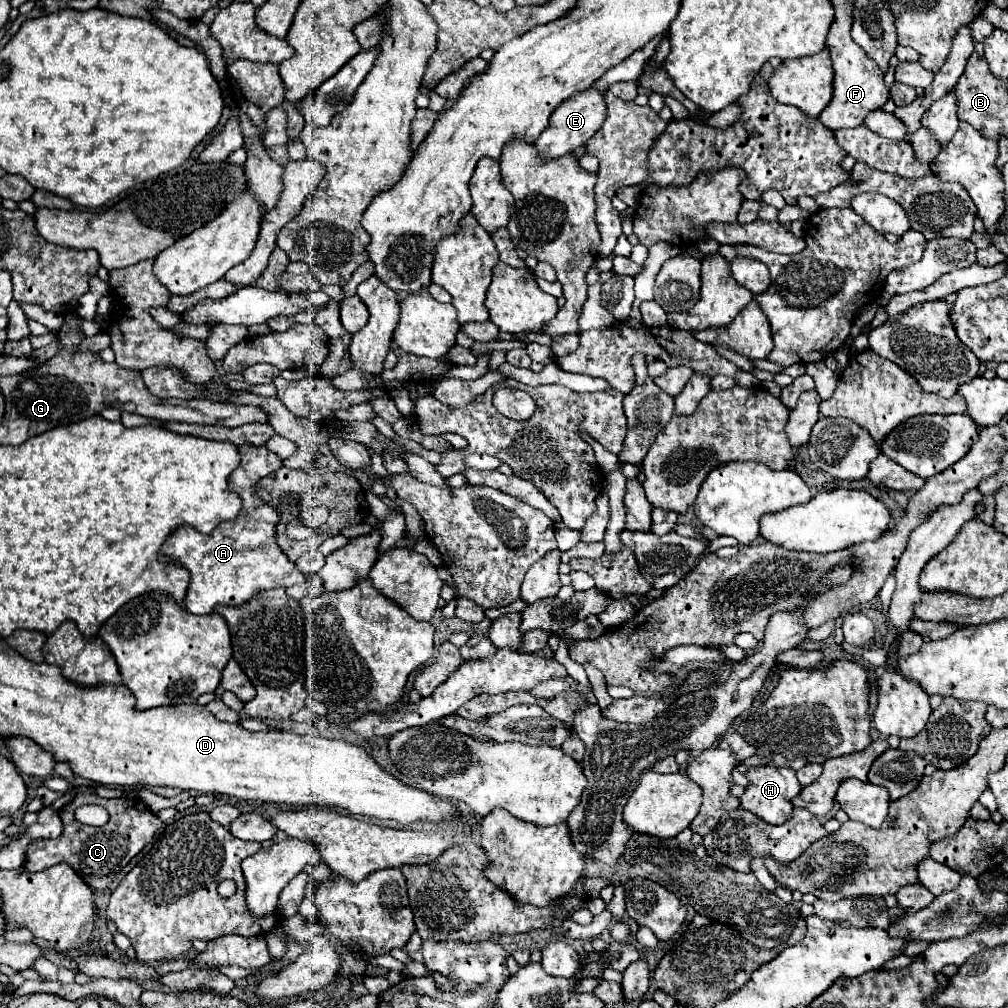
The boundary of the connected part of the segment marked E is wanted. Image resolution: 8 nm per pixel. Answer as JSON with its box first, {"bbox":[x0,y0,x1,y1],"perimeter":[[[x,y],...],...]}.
{"bbox":[536,89,606,159],"perimeter":[[[586,89],[580,93],[574,93],[570,99],[566,99],[550,117],[550,125],[544,129],[544,133],[538,137],[536,147],[542,157],[552,159],[566,153],[572,153],[582,143],[590,141],[592,135],[602,127],[606,119],[606,101],[598,89]]]}

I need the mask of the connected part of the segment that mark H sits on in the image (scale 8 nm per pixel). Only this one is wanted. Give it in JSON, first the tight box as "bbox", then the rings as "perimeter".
{"bbox":[740,765,802,825],"perimeter":[[[758,765],[746,775],[750,785],[740,797],[740,807],[756,813],[772,825],[782,825],[792,813],[792,797],[802,789],[796,771],[790,767]]]}

